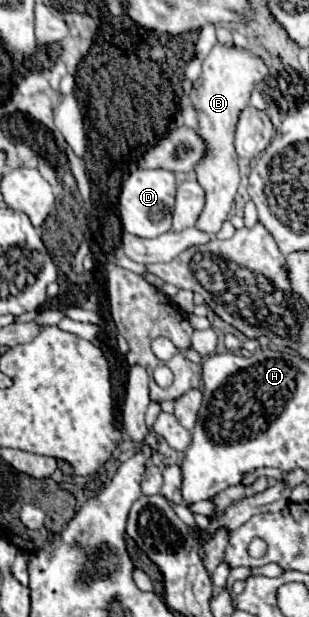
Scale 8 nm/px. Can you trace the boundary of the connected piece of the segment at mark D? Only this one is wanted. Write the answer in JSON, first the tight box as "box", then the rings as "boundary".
{"box":[120,169,176,237],"boundary":[[[136,169],[124,181],[124,191],[120,193],[120,219],[124,219],[124,231],[136,237],[158,237],[172,229],[172,207],[176,193],[176,177],[166,169]]]}

